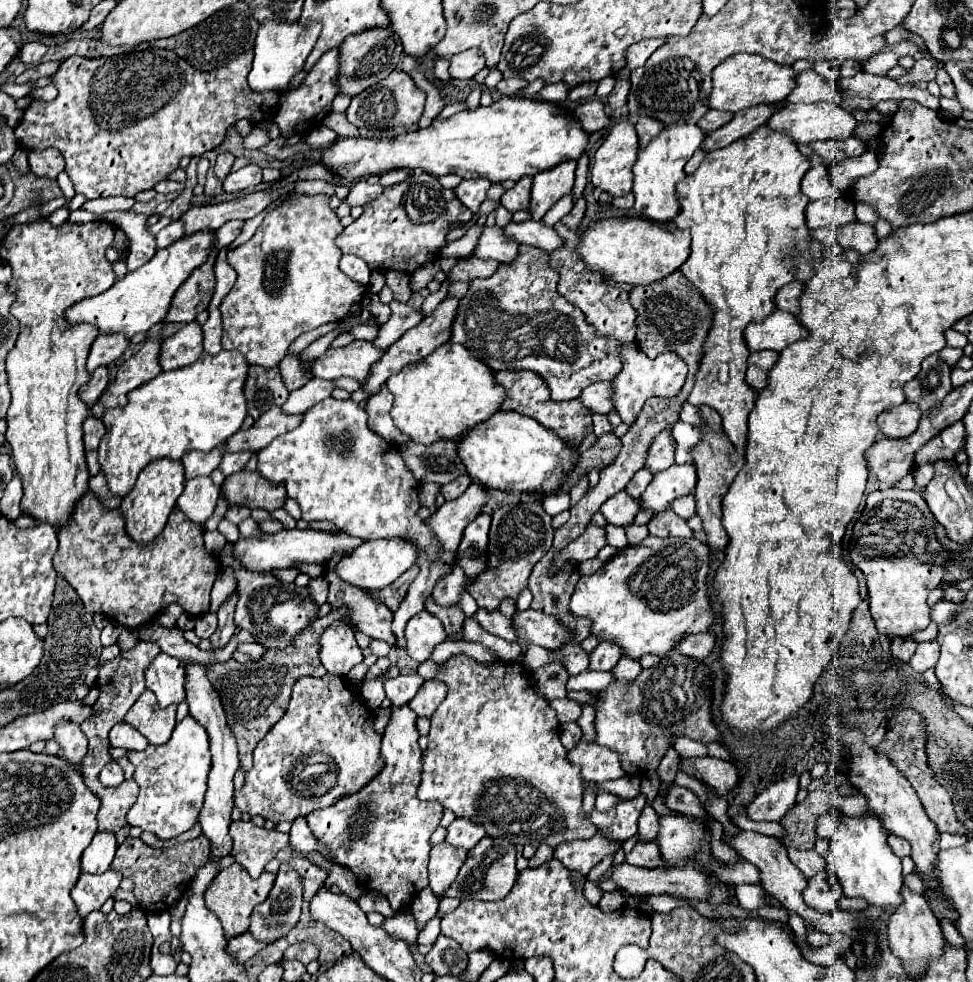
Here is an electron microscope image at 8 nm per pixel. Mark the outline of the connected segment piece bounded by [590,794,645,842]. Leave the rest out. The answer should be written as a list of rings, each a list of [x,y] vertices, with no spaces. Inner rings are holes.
[[[643,794],[638,795],[636,798],[631,798],[631,800],[624,800],[619,804],[619,813],[616,813],[616,808],[614,808],[614,813],[601,813],[598,810],[593,809],[590,820],[597,827],[597,829],[603,832],[607,837],[625,842],[637,832],[637,818],[641,814],[645,806],[645,796]]]

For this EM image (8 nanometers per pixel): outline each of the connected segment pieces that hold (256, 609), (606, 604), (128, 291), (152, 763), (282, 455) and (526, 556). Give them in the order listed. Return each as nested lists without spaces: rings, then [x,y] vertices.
[[[227,542],[222,550],[221,562],[229,568],[233,568],[239,588],[239,602],[235,608],[235,626],[241,630],[249,630],[257,642],[261,642],[265,648],[283,650],[285,646],[293,644],[293,638],[305,630],[311,622],[317,620],[319,604],[313,600],[309,586],[297,586],[297,584],[285,584],[277,580],[271,574],[255,574],[247,572],[241,562],[237,562],[233,554],[233,543]]]
[[[647,536],[641,544],[637,546],[627,546],[623,550],[619,550],[611,560],[607,560],[603,564],[603,568],[595,574],[585,574],[579,578],[577,582],[577,588],[575,588],[575,594],[571,598],[571,614],[575,618],[589,618],[591,620],[591,634],[595,634],[599,638],[599,642],[607,640],[607,642],[617,642],[617,646],[621,646],[623,650],[623,656],[629,656],[633,660],[641,660],[641,656],[645,654],[657,654],[657,656],[665,656],[673,650],[673,646],[677,642],[683,640],[683,636],[689,636],[689,634],[699,634],[699,632],[705,632],[711,622],[713,622],[713,616],[711,616],[711,608],[709,608],[709,598],[707,598],[707,572],[709,572],[709,546],[699,542],[697,538],[655,538],[655,536]]]
[[[201,230],[193,236],[183,236],[179,242],[173,242],[165,250],[157,250],[155,258],[151,258],[145,266],[141,266],[135,272],[127,272],[123,278],[115,280],[115,284],[101,292],[99,296],[85,298],[69,310],[65,310],[67,322],[73,324],[93,324],[97,326],[99,334],[125,334],[127,338],[133,338],[139,332],[147,332],[153,324],[161,322],[171,306],[171,300],[177,292],[177,288],[189,278],[189,274],[199,268],[211,250],[211,244],[215,242],[215,234],[209,230]]]
[[[188,715],[176,724],[169,742],[161,746],[151,744],[143,752],[131,752],[129,760],[135,766],[133,778],[139,784],[139,798],[127,814],[127,822],[157,834],[159,838],[175,838],[189,830],[203,806],[211,766],[209,740],[203,726]]]
[[[325,398],[317,402],[317,406],[303,414],[301,424],[297,428],[275,438],[269,446],[257,452],[257,458],[259,458],[257,470],[271,484],[283,484],[287,488],[287,496],[299,502],[303,520],[307,522],[327,520],[335,524],[339,530],[345,530],[347,534],[365,540],[409,536],[417,540],[417,544],[429,554],[429,558],[437,558],[439,550],[433,540],[433,534],[429,534],[427,526],[417,516],[419,510],[417,480],[413,478],[411,470],[399,456],[397,446],[385,442],[367,428],[367,414],[359,404],[335,398]]]
[[[537,502],[525,504],[507,504],[493,512],[491,532],[489,532],[489,568],[481,574],[467,590],[477,600],[479,608],[497,610],[501,600],[511,596],[517,598],[521,590],[527,588],[529,574],[539,558],[551,548],[553,526],[551,516]]]

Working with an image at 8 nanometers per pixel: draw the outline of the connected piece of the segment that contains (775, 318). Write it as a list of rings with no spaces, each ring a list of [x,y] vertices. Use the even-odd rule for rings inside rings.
[[[777,310],[759,324],[749,324],[745,330],[745,340],[751,352],[755,350],[777,350],[781,352],[789,344],[807,338],[807,330],[801,326],[799,318],[791,312]]]

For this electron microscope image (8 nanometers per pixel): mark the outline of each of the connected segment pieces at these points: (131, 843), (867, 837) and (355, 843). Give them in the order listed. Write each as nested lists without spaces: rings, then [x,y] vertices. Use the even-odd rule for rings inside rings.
[[[205,834],[169,848],[151,848],[139,838],[129,836],[123,844],[119,844],[109,868],[121,870],[123,878],[133,878],[133,894],[143,912],[161,912],[169,910],[187,892],[193,874],[197,874],[197,870],[209,862],[209,854],[211,842],[205,838]]]
[[[843,816],[837,838],[831,840],[825,860],[827,860],[827,868],[831,868],[837,874],[845,896],[863,898],[871,908],[879,908],[885,916],[893,914],[893,910],[897,910],[897,906],[901,906],[901,902],[903,902],[901,858],[897,854],[893,854],[893,850],[889,848],[887,834],[881,826],[881,820]],[[875,856],[881,856],[881,860],[877,860]]]
[[[391,708],[391,722],[381,742],[383,768],[377,778],[357,794],[341,798],[325,810],[309,814],[313,836],[327,848],[331,860],[349,868],[365,890],[387,896],[393,910],[403,910],[427,886],[429,838],[437,830],[443,808],[433,802],[421,802],[415,790],[421,780],[421,748],[415,730],[417,714],[409,708]]]

